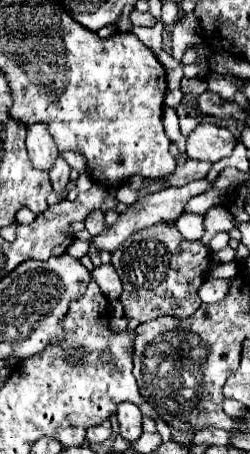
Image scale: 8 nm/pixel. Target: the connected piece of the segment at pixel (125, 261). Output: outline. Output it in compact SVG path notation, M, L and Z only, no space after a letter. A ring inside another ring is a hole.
M157 224L135 232L111 254L111 264L123 282L119 300L127 318L135 318L137 322L149 322L161 316L183 320L201 306L197 290L205 280L205 270L211 266L211 254L199 240L185 240L175 226Z

